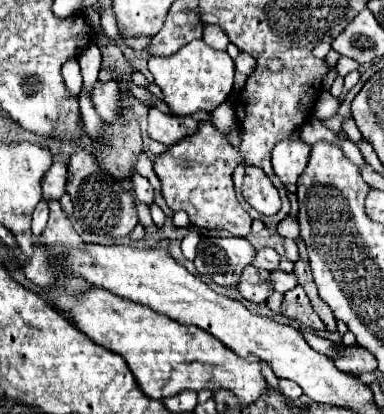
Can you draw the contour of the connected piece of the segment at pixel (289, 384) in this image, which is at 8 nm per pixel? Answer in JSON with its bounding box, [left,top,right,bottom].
[278,380,302,398]

